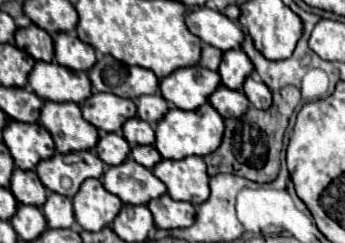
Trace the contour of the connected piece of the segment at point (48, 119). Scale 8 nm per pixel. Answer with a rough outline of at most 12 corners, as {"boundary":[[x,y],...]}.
{"boundary":[[44,100],[60,154],[90,150],[98,130],[74,102]]}

